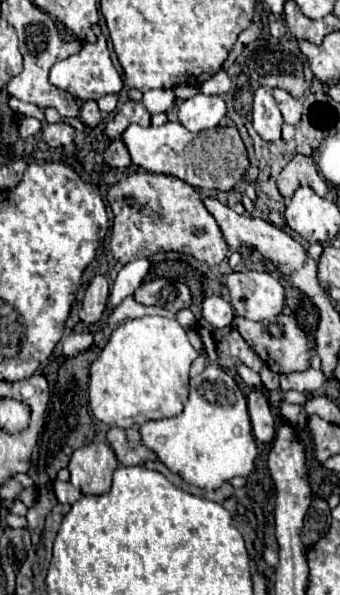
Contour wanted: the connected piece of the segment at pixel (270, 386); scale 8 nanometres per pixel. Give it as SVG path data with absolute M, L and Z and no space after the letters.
M269 368L259 372L263 385L268 390L274 390L279 387L279 374L272 372Z

